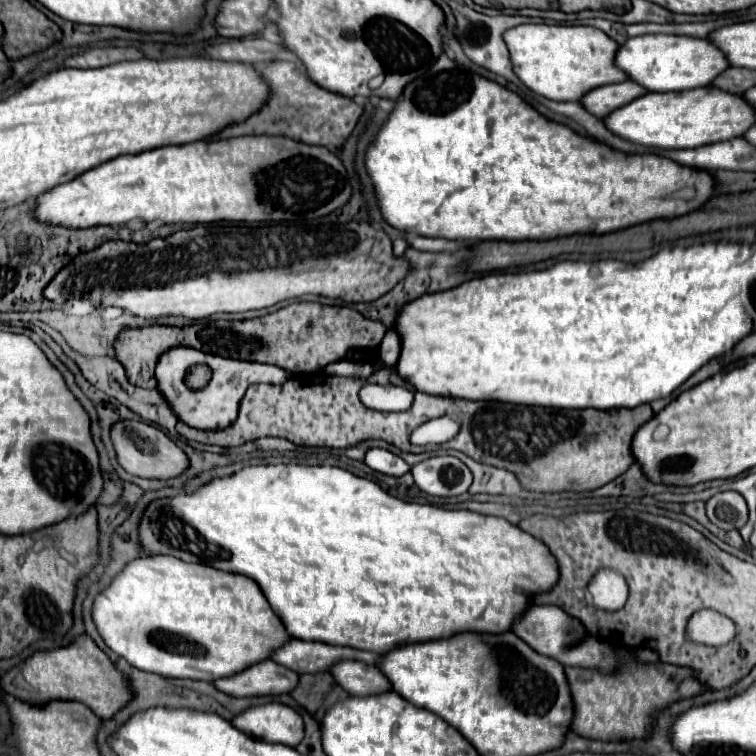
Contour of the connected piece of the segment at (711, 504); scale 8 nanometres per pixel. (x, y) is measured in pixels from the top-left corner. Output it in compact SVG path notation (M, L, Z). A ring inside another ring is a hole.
M722 491L706 503L706 515L716 527L732 531L744 527L748 521L748 505L740 493Z

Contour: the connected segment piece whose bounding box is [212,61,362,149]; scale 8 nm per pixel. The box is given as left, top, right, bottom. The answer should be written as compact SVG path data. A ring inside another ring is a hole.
M290 61L268 63L266 67L262 67L262 75L266 77L272 89L270 101L262 107L262 111L248 117L244 123L230 125L212 139L240 135L282 135L308 145L324 145L330 149L340 149L346 143L362 115L362 107L358 103L354 103L350 97L332 93L316 85L312 79L308 79L304 67L294 65Z

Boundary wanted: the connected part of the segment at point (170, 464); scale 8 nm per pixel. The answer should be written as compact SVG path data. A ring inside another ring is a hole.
M140 421L116 423L112 429L112 441L114 441L120 465L132 475L138 475L144 479L172 479L182 475L190 467L188 455L176 443L172 443L160 429L148 423L140 423Z

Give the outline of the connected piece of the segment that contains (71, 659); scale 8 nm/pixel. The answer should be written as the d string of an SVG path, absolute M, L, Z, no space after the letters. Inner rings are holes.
M88 635L78 637L68 647L54 651L40 651L32 655L28 661L20 663L16 669L12 669L2 677L2 687L12 697L24 703L32 703L34 707L42 707L52 699L80 701L88 705L102 719L112 719L122 707L128 705L128 701L132 701L132 685L128 677L116 669L110 657L102 649L98 649L98 645ZM18 675L20 683L14 683Z

